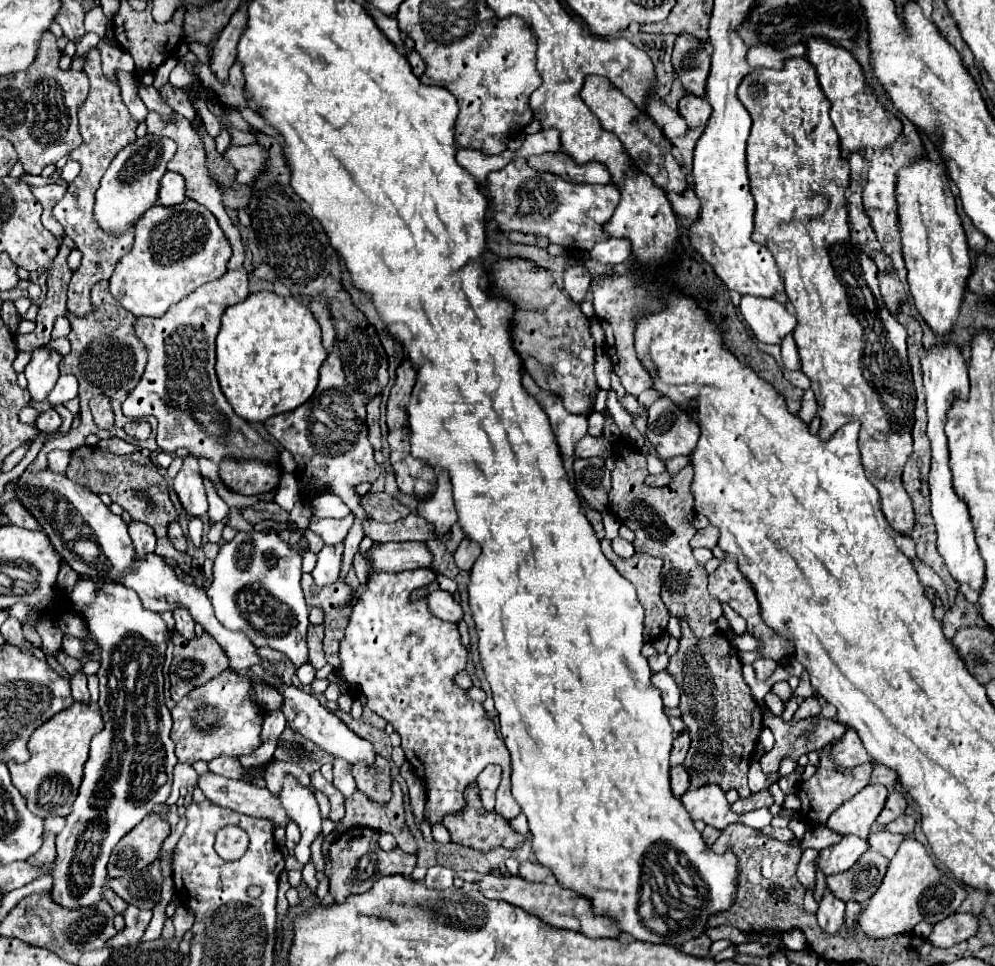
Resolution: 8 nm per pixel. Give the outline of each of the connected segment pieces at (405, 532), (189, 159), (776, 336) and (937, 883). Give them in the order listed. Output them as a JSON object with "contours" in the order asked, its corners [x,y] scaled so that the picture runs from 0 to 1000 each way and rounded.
{"contours":[[[[412,531],[408,537],[402,537],[400,541],[380,541],[378,537],[364,537],[366,554],[372,556],[376,562],[386,560],[426,560],[436,558],[434,546],[420,533]]],[[[153,117],[153,119],[149,119],[147,129],[149,129],[149,136],[151,136],[151,138],[161,140],[161,142],[171,142],[171,144],[177,146],[179,156],[177,156],[177,160],[173,163],[173,167],[169,169],[169,175],[173,175],[173,177],[177,177],[177,179],[181,179],[181,181],[185,181],[187,194],[189,194],[189,204],[195,206],[195,208],[199,208],[199,210],[203,210],[203,212],[205,212],[209,218],[213,218],[213,223],[219,227],[219,231],[221,231],[221,235],[223,235],[227,247],[229,247],[231,254],[233,254],[233,268],[229,270],[229,278],[241,278],[243,272],[245,272],[245,254],[243,254],[243,247],[241,247],[241,239],[235,235],[235,231],[231,229],[231,225],[229,225],[227,218],[225,218],[223,204],[221,204],[223,196],[221,196],[219,189],[213,187],[213,183],[209,181],[207,167],[205,167],[207,158],[205,158],[205,152],[203,152],[201,142],[199,142],[197,136],[193,134],[193,127],[191,127],[189,123],[185,123],[183,119],[179,121],[179,117],[175,117],[175,127],[163,127],[163,123]]],[[[750,305],[744,312],[744,324],[758,349],[766,355],[786,355],[786,351],[800,339],[800,328],[796,328],[780,310]]],[[[911,866],[905,873],[898,889],[894,891],[882,922],[870,933],[862,949],[862,960],[872,970],[890,972],[896,968],[905,968],[911,962],[919,962],[919,958],[923,958],[925,953],[939,958],[951,951],[953,947],[961,945],[969,929],[971,924],[967,920],[967,914],[961,912],[957,906],[951,906],[949,902],[941,900],[929,875],[917,866]]]]}

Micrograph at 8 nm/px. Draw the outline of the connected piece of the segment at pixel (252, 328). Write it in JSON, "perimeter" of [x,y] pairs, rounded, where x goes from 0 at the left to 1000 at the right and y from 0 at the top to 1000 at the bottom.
{"perimeter":[[[273,301],[249,305],[243,314],[229,318],[223,326],[223,339],[217,349],[217,388],[221,401],[239,432],[257,438],[275,430],[295,425],[308,417],[320,399],[320,384],[328,372],[324,359],[322,336],[314,322],[297,314],[293,307],[279,307]]]}

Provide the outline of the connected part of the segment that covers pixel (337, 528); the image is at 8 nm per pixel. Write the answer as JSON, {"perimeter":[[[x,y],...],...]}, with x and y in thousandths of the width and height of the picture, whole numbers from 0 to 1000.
{"perimeter":[[[352,531],[350,535],[346,535],[346,537],[312,535],[310,548],[316,550],[318,554],[322,554],[328,564],[340,564],[340,562],[344,562],[346,556],[350,554],[354,541],[356,541],[356,533],[354,533],[354,531]]]}

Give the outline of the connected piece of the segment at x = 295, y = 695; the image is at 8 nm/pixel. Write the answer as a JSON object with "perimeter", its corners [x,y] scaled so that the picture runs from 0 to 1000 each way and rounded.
{"perimeter":[[[283,709],[279,715],[285,719],[283,738],[287,740],[289,751],[291,751],[297,759],[302,759],[304,763],[312,765],[314,769],[318,769],[322,775],[326,775],[326,777],[332,780],[334,784],[342,784],[342,786],[350,788],[352,792],[356,792],[356,790],[366,790],[368,794],[374,794],[374,792],[376,792],[376,786],[378,786],[376,771],[374,771],[372,767],[360,763],[356,757],[352,757],[352,755],[348,753],[348,748],[342,746],[332,734],[324,732],[316,719],[306,717],[304,713],[299,713],[299,711],[295,711],[295,709]]]}

